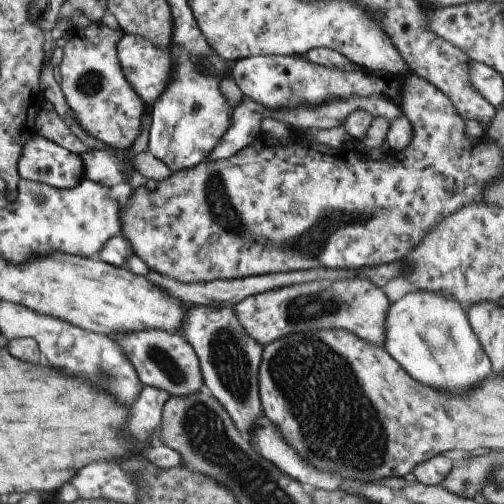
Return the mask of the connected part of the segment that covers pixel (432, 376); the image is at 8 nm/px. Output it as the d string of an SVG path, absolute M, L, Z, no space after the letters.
M418 289L391 303L385 322L385 349L415 381L454 397L467 396L493 372L463 306L452 297L432 291Z

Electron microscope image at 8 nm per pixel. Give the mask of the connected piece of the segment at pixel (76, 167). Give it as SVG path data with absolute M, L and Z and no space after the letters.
M38 134L24 143L17 167L21 179L42 182L57 189L72 188L85 178L82 159L76 153Z

